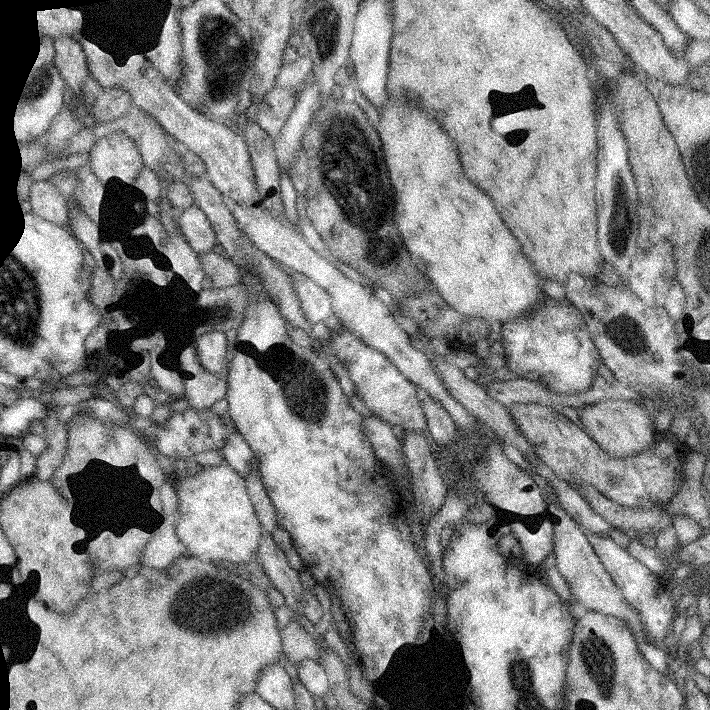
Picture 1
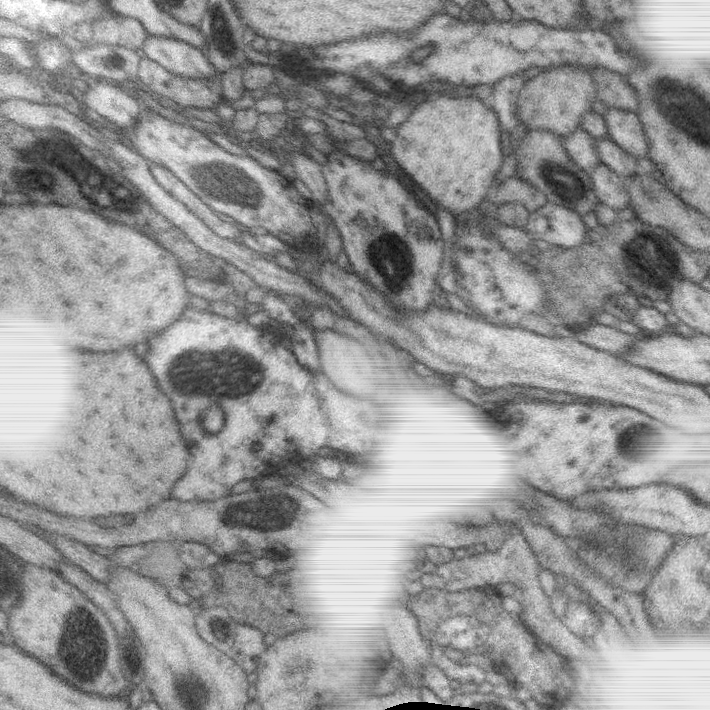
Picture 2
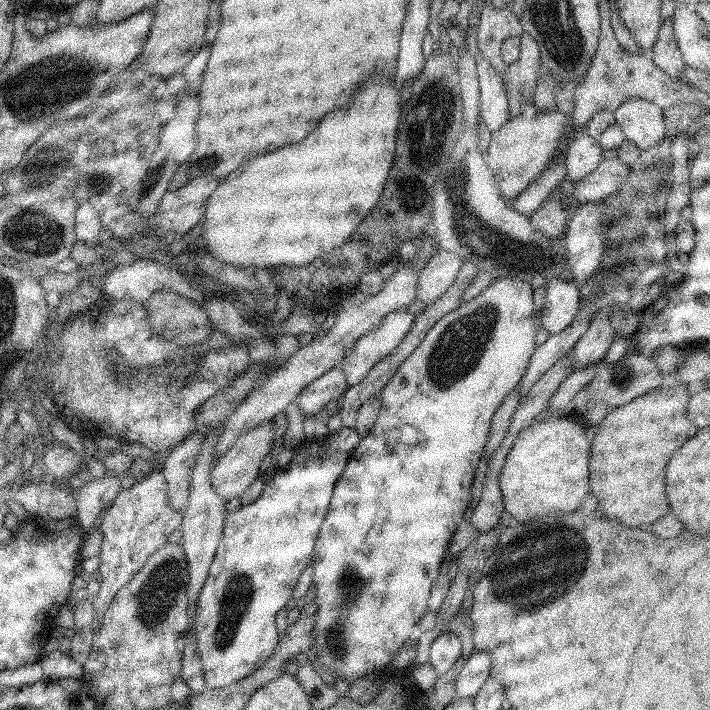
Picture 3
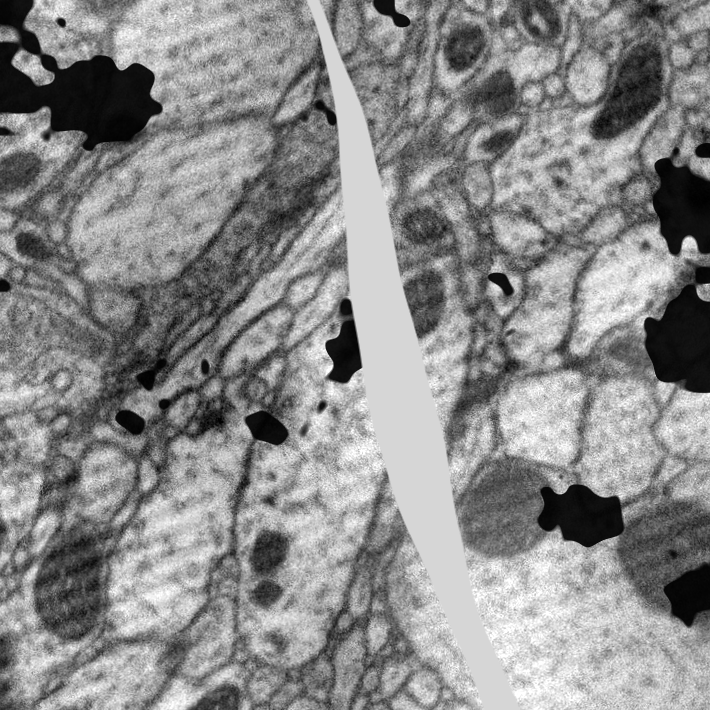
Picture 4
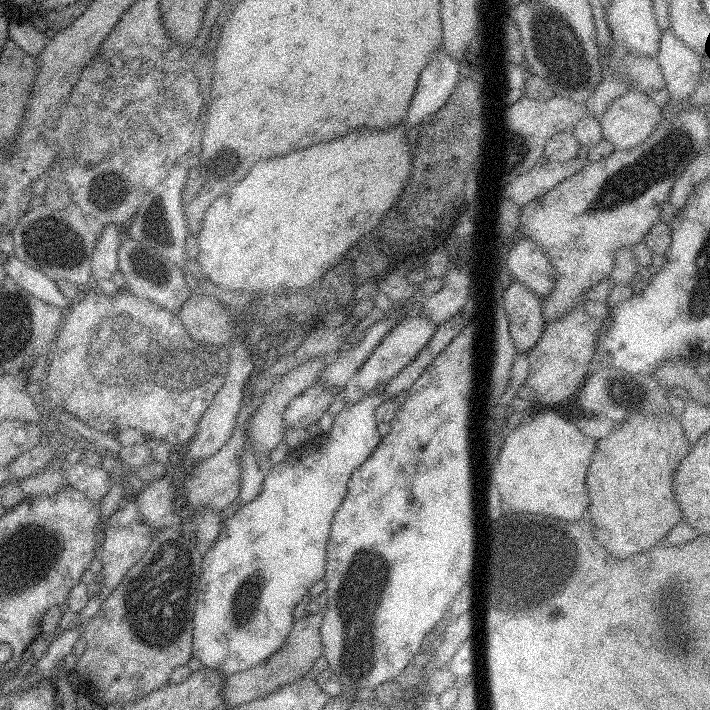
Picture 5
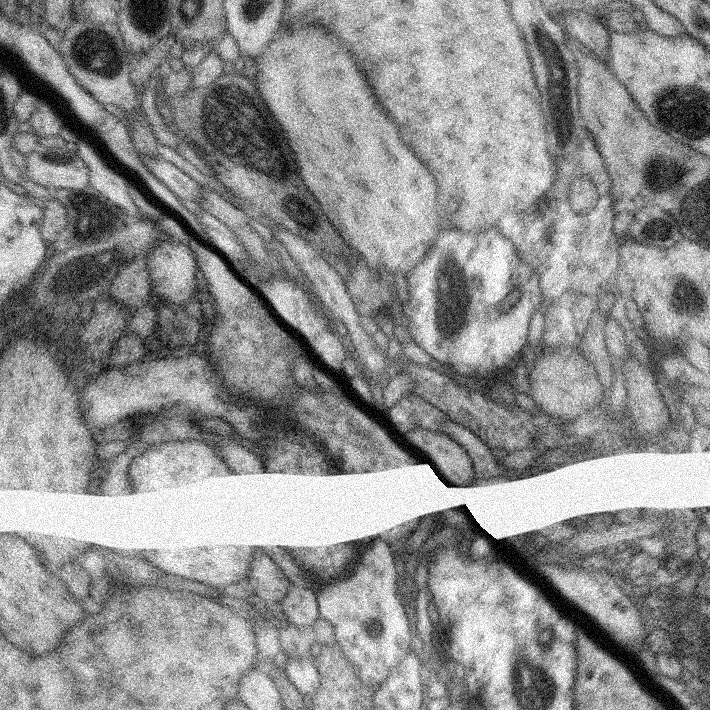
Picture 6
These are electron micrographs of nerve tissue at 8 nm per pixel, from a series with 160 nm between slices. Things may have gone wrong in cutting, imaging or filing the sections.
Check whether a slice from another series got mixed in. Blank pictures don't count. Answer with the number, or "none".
none

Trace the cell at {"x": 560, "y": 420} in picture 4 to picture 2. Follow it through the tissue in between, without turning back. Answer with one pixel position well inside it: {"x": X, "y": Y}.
{"x": 456, "y": 147}

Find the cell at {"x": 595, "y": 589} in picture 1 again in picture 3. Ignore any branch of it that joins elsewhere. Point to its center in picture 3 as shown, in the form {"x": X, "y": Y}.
{"x": 273, "y": 395}

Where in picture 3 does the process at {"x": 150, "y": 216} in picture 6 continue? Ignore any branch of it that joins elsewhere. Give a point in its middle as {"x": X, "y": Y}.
{"x": 551, "y": 218}

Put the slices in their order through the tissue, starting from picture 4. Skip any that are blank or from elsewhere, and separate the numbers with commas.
4, 5, 3, 1, 6, 2

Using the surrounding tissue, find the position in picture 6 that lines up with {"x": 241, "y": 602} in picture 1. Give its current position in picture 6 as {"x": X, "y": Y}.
{"x": 227, "y": 623}

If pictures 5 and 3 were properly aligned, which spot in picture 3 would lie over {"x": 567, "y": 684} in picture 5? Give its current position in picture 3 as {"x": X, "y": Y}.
{"x": 579, "y": 675}

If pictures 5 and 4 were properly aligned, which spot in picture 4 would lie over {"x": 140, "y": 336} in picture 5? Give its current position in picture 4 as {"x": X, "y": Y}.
{"x": 38, "y": 321}

